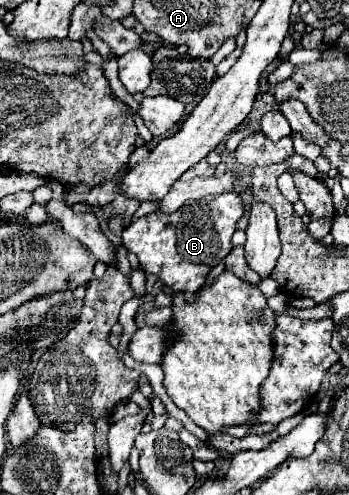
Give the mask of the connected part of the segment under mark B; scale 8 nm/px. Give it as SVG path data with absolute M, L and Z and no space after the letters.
M222 193L218 197L188 201L188 205L174 213L144 215L124 229L122 239L126 247L138 255L146 273L156 275L172 291L196 293L204 285L210 269L232 251L232 235L242 213L244 207L238 193Z

